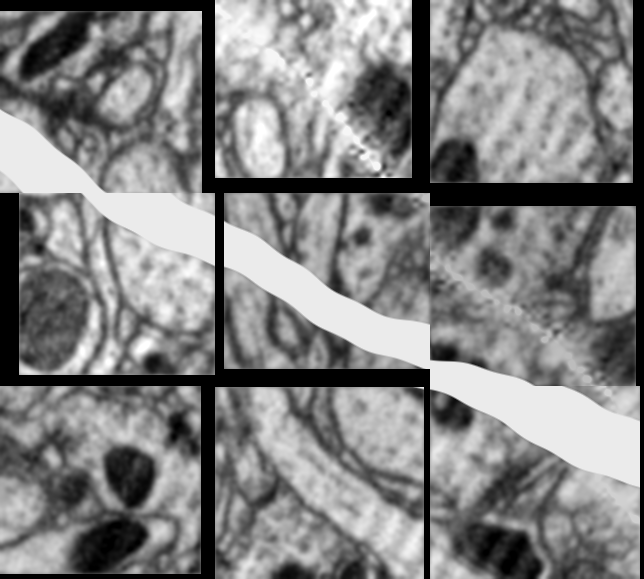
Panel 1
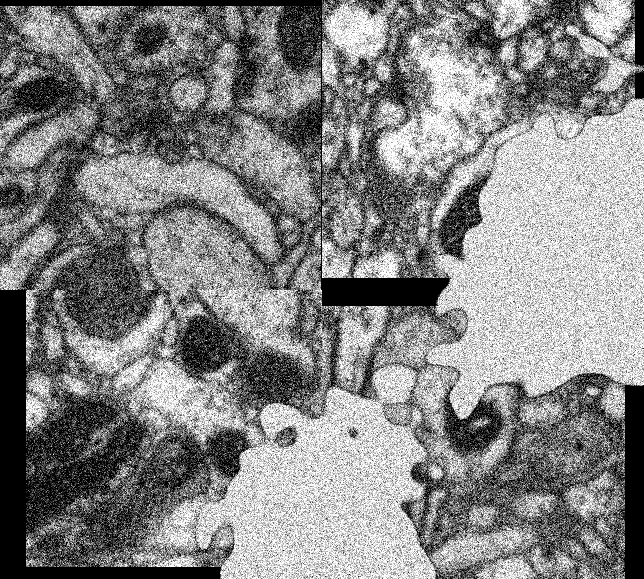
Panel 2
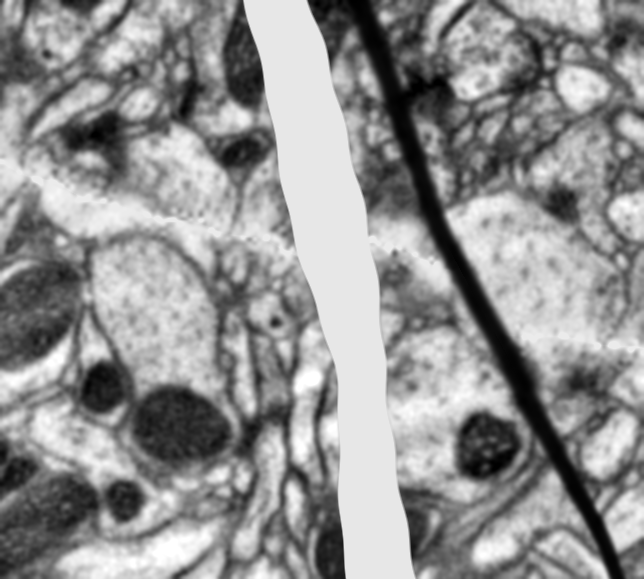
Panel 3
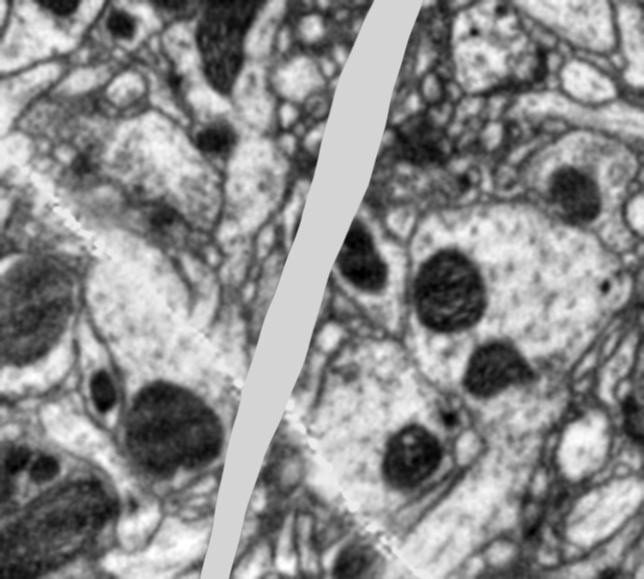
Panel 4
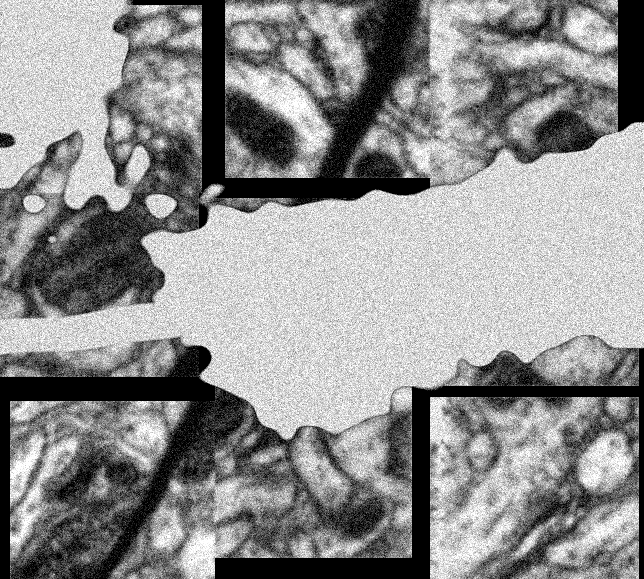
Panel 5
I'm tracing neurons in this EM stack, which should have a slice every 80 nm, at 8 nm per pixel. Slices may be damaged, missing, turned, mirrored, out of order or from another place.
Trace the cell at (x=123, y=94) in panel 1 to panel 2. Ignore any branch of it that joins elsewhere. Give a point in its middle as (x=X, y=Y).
(x=189, y=94)

